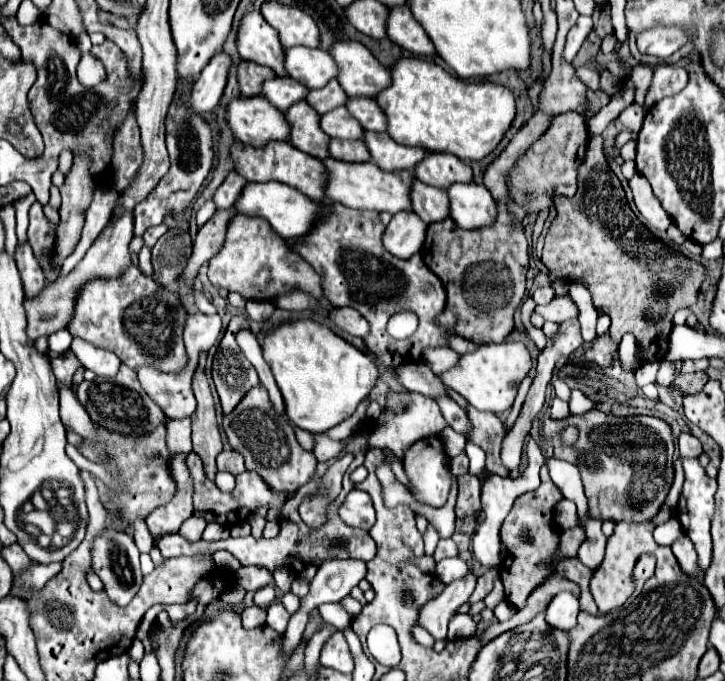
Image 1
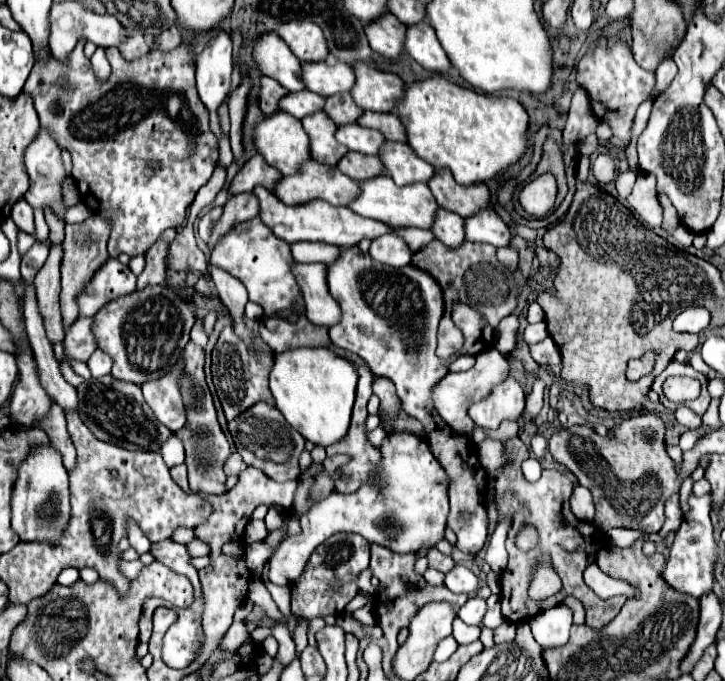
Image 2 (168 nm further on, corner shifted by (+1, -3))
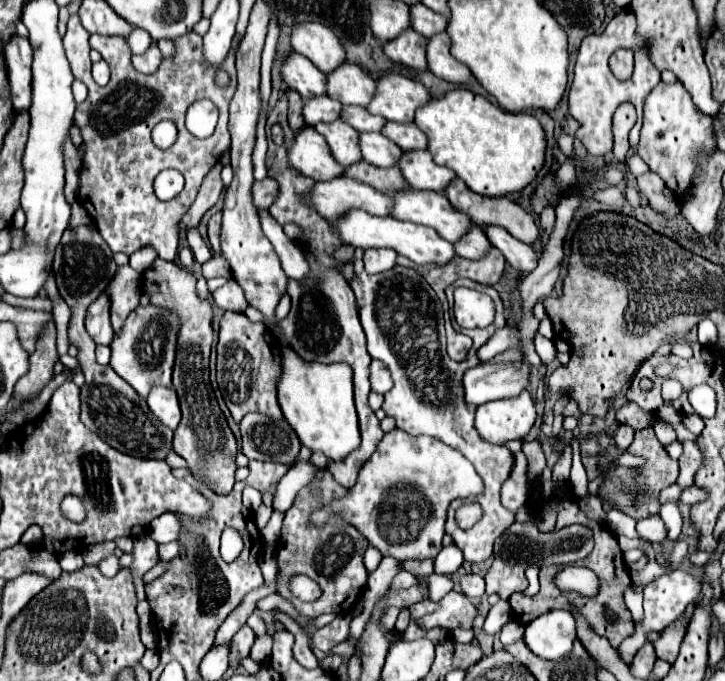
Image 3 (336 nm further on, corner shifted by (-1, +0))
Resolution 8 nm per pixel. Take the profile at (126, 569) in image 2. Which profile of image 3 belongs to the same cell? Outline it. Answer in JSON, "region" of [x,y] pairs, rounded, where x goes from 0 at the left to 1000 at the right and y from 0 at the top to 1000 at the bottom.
{"region":[[[149,816],[146,822],[141,822],[138,825],[138,840],[143,843],[143,846],[160,846],[160,840],[166,837],[166,825],[163,825],[163,816]]]}

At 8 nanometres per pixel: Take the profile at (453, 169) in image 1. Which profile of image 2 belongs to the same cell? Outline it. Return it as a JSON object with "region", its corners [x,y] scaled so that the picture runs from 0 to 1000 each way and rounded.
{"region":[[[618,248],[604,251],[590,266],[590,275],[596,278],[596,286],[601,289],[601,295],[610,307],[632,313],[640,322],[665,310],[665,307],[679,307],[676,280],[670,272],[637,275],[626,266],[626,260]]]}

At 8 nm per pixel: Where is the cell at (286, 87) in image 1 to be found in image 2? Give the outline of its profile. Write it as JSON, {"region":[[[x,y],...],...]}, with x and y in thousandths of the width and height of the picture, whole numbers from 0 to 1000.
{"region":[[[411,134],[411,137],[400,137],[386,148],[386,160],[406,169],[408,175],[417,175],[428,166],[439,166],[447,160],[450,145],[444,140],[436,140],[430,134]]]}

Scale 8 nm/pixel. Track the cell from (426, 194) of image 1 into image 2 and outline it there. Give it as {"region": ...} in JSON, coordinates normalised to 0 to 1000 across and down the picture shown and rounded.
{"region":[[[604,307],[596,342],[601,345],[604,354],[618,360],[621,366],[629,366],[632,360],[640,357],[643,342],[640,342],[640,322],[623,310]]]}

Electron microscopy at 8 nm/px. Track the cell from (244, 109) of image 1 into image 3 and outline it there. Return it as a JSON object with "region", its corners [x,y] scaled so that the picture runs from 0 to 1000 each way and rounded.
{"region":[[[417,185],[414,191],[408,191],[403,217],[397,220],[397,238],[406,250],[430,264],[461,261],[463,256],[474,253],[472,244],[463,244],[463,238],[458,238],[452,211],[430,185]]]}

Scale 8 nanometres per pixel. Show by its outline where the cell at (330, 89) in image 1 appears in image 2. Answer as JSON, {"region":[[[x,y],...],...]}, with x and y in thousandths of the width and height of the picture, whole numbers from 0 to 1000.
{"region":[[[480,137],[452,142],[447,163],[452,166],[452,172],[455,172],[463,184],[491,181],[494,172],[502,166],[494,154],[488,154],[488,148],[486,148],[486,142],[483,142]]]}

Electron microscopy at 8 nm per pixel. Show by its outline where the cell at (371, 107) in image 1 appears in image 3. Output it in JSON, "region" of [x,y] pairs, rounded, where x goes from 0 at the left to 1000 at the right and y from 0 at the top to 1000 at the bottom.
{"region":[[[532,179],[527,188],[527,197],[541,209],[546,209],[554,220],[585,220],[590,214],[588,197],[579,188],[574,188],[571,179],[566,182]]]}

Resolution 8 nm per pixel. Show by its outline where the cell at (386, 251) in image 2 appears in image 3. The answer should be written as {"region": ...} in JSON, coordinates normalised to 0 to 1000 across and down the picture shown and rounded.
{"region":[[[508,364],[502,370],[502,394],[508,402],[532,399],[546,388],[546,367],[541,364]]]}

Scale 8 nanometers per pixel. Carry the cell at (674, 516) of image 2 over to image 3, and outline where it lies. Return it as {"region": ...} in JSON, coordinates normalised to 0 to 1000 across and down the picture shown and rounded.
{"region":[[[921,734],[919,740],[913,740],[910,746],[910,761],[916,764],[919,775],[921,775],[921,793],[935,793],[938,778],[941,778],[941,758],[935,749],[935,734]]]}

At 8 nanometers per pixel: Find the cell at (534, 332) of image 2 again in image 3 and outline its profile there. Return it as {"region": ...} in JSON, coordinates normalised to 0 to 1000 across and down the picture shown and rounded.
{"region":[[[739,488],[739,490],[737,490],[737,508],[739,508],[739,517],[742,517],[748,535],[759,535],[759,532],[764,529],[764,523],[767,523],[767,508],[764,508],[761,499],[756,499],[756,496],[750,496],[745,488]]]}

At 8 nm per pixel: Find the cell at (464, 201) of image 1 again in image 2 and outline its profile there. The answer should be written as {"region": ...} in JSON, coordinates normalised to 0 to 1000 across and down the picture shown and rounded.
{"region":[[[668,307],[665,313],[643,322],[643,354],[701,363],[706,354],[706,342],[687,313]]]}

